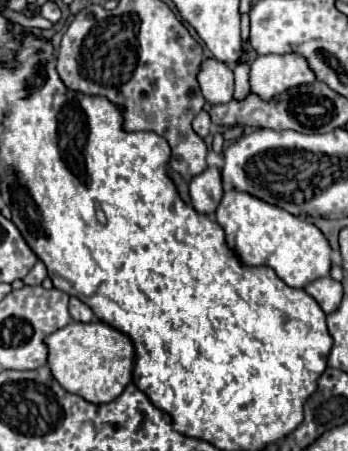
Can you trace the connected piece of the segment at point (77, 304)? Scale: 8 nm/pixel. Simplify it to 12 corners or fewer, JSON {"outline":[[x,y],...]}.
{"outline":[[70,298],[70,316],[92,322],[92,310],[78,298]]}

